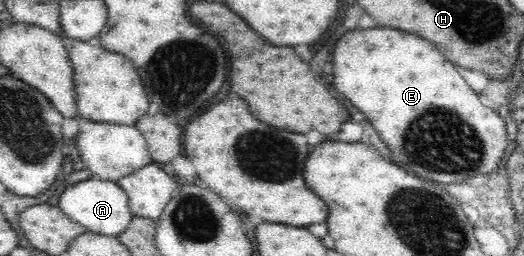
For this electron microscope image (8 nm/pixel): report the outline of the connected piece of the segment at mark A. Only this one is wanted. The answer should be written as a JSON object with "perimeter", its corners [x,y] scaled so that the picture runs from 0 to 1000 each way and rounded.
{"perimeter":[[[160,703],[128,730],[113,793],[105,793],[113,820],[135,863],[162,891],[162,902],[200,922],[225,922],[242,895],[252,832],[242,809],[242,758],[219,711],[200,703]]]}

